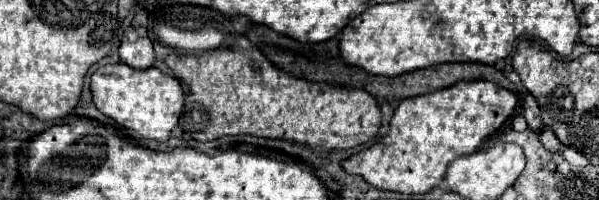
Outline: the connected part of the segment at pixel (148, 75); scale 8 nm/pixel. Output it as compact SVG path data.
M124 63L104 65L92 73L90 89L92 89L92 101L100 113L114 119L118 125L126 129L134 129L144 139L154 141L168 141L170 131L178 123L184 103L184 91L180 83L174 77L164 75L156 67L136 71Z

